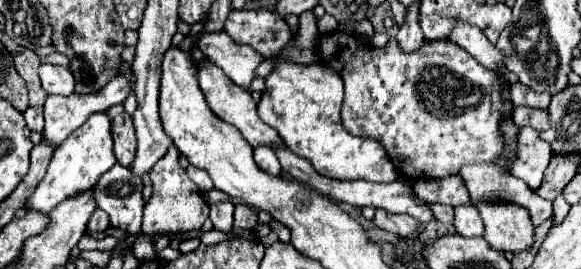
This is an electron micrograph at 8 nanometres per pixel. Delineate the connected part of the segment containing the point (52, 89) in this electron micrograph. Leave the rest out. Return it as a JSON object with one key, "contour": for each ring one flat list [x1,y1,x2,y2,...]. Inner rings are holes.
{"contour":[[41,65,39,79,41,79,41,87,49,95,69,95,73,93,73,87,75,87,71,71,59,65]]}

